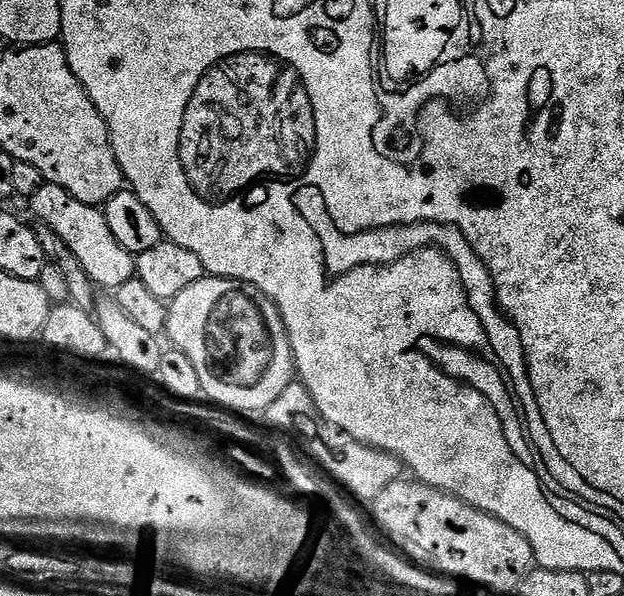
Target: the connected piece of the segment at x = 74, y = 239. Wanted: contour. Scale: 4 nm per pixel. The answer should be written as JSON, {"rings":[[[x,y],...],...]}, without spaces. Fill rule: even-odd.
{"rings":[[[47,182],[44,188],[40,188],[36,196],[29,198],[28,206],[38,217],[37,221],[41,225],[52,228],[52,232],[56,232],[56,236],[60,236],[60,240],[68,244],[72,255],[83,264],[95,287],[117,288],[128,284],[128,280],[136,277],[135,255],[129,254],[121,246],[120,240],[112,236],[112,228],[108,228],[106,215],[99,207],[89,206],[76,200],[76,196],[72,196],[67,190],[51,182]]]}

